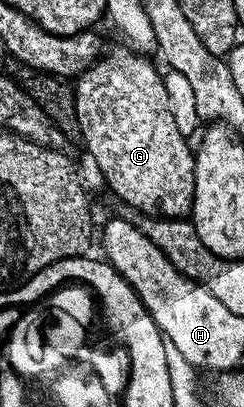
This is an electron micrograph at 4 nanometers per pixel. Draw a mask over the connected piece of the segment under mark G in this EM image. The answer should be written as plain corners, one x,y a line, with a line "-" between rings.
132,49
113,50
98,57
89,69
76,79
73,95
79,120
80,141
85,141
99,173
121,202
141,210
145,216
185,218
193,208
195,192
194,151
189,150
186,135
175,128
175,116
171,116
171,100
167,100
167,88
162,71
148,62
146,55

